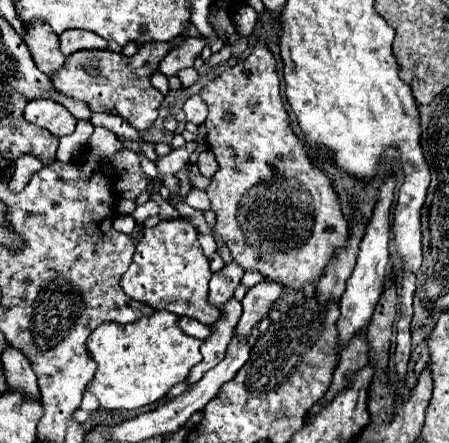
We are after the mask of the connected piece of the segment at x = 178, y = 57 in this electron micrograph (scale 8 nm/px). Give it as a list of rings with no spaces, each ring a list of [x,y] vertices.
[[[184,38],[184,42],[176,44],[162,60],[158,66],[158,72],[166,74],[166,76],[176,76],[178,70],[194,66],[194,60],[200,56],[204,44],[208,40],[206,38]]]

